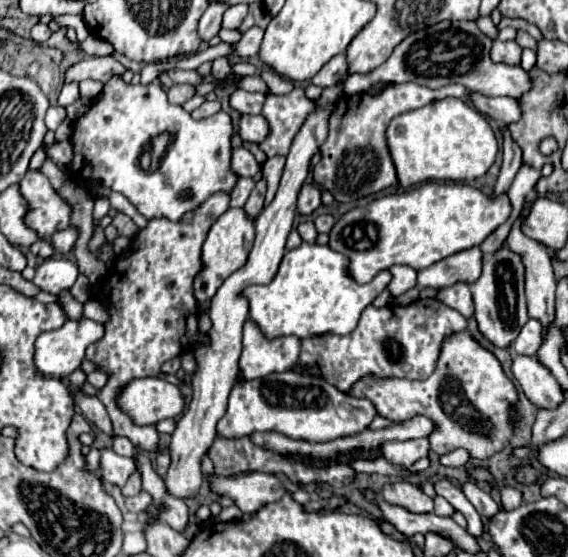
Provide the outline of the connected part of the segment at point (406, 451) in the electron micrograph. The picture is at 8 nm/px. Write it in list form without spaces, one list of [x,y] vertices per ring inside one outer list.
[[[418,438],[405,441],[389,441],[381,446],[381,454],[391,464],[403,464],[411,466],[419,458],[425,458],[429,454],[429,441],[427,438]]]

